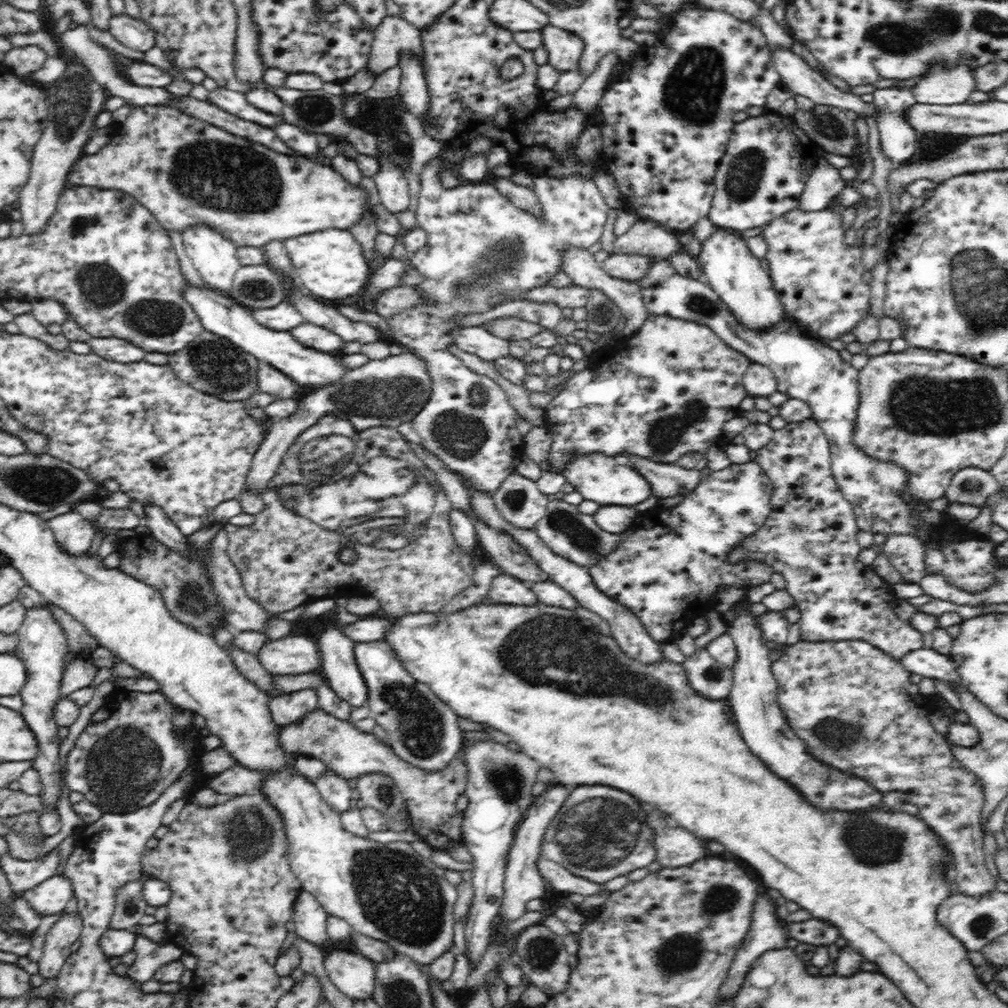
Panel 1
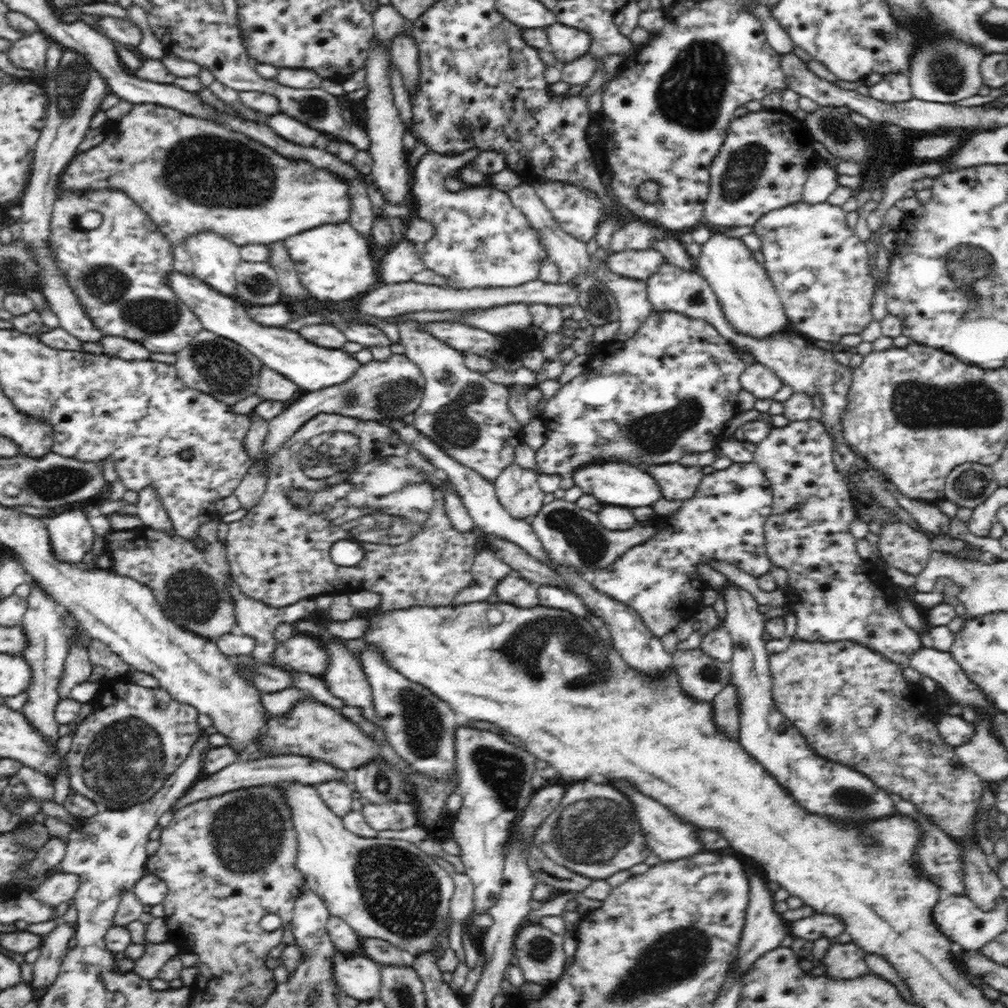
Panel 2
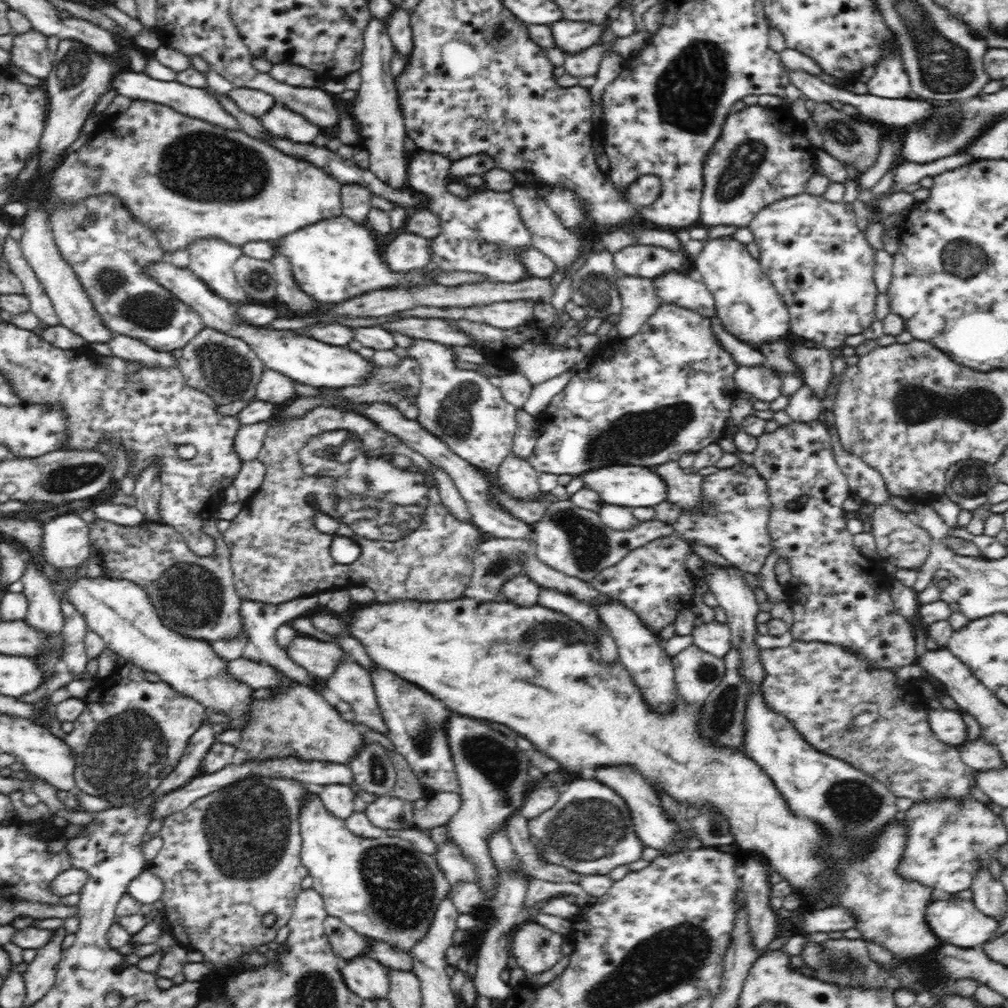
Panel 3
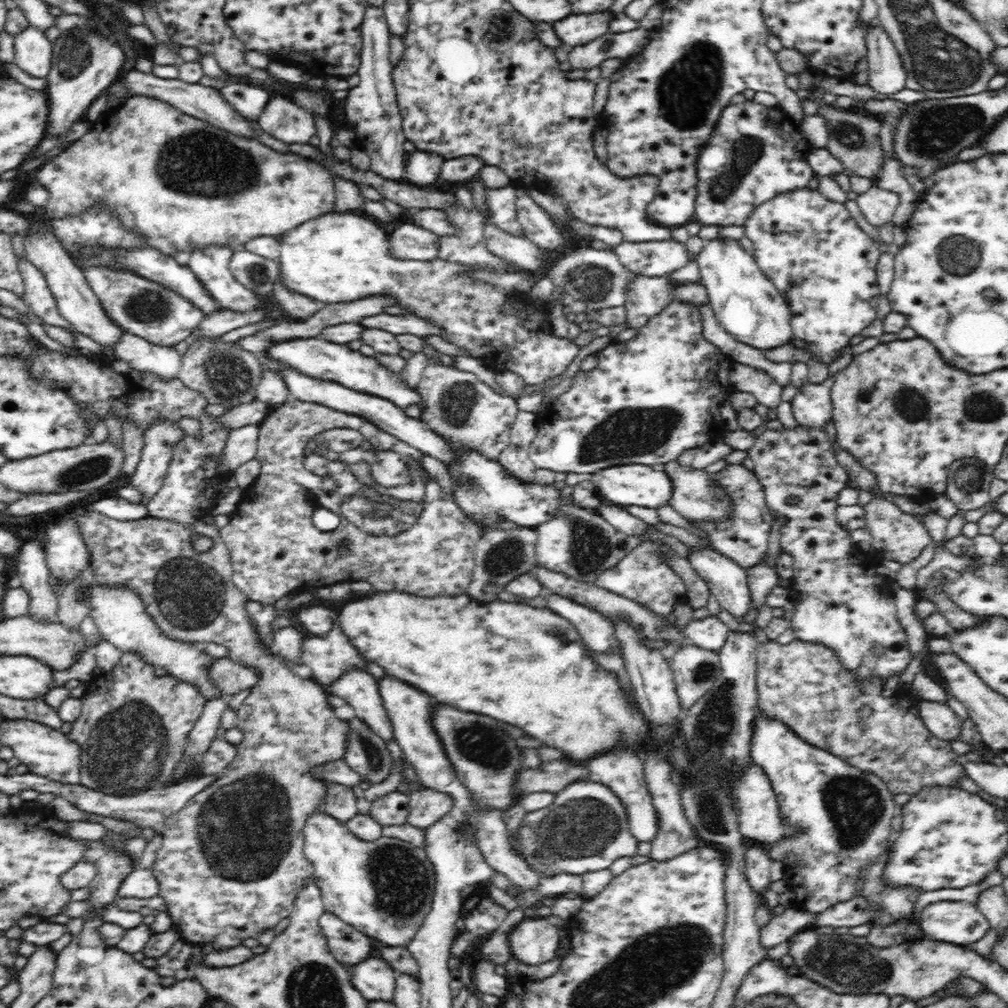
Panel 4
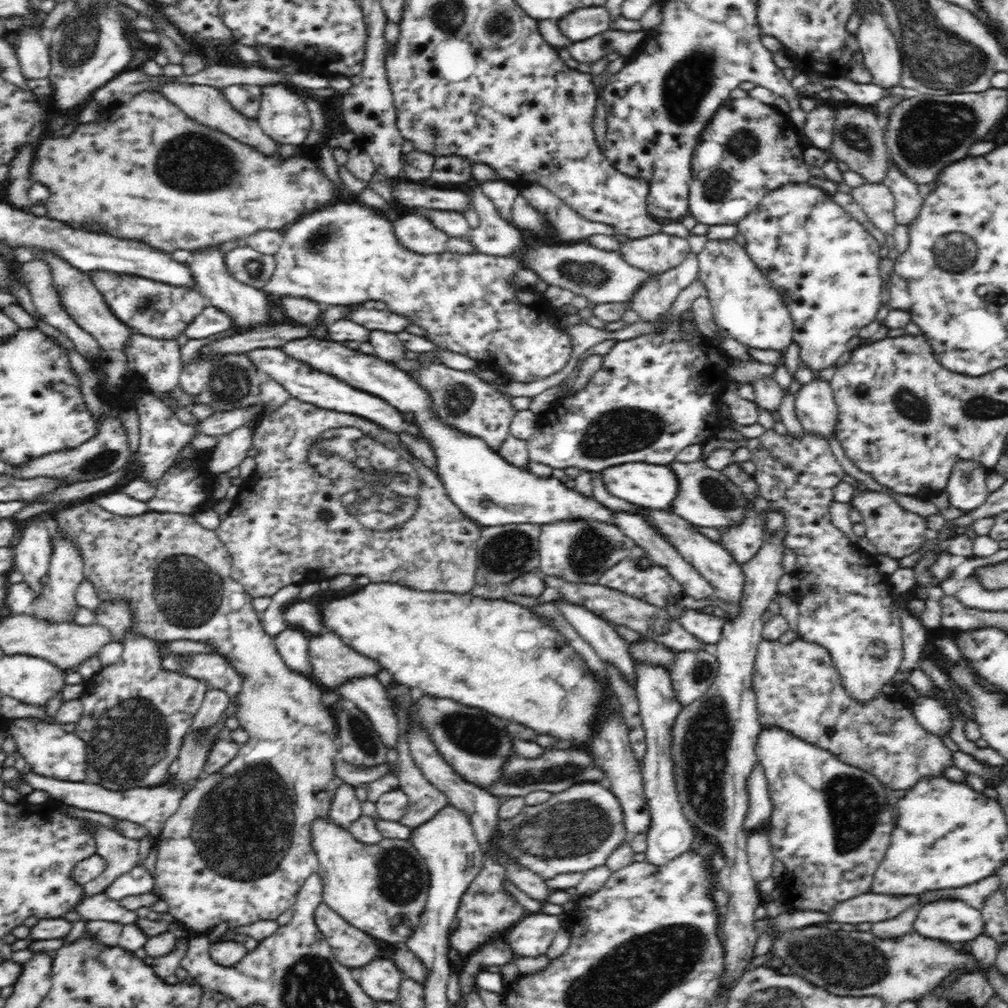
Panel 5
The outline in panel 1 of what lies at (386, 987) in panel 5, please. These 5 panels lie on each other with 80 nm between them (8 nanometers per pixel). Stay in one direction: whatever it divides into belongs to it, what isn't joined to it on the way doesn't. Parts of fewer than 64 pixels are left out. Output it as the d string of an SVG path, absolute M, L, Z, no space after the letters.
M332 948L324 955L324 969L334 986L354 1000L372 998L376 984L375 963L355 951Z

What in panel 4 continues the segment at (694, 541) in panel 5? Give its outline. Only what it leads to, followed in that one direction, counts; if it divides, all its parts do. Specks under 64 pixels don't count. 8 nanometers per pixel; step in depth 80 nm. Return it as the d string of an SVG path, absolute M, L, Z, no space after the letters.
M708 543L702 549L690 549L688 560L707 582L711 594L716 597L721 608L730 612L734 620L743 622L746 612L752 611L746 569L720 555Z

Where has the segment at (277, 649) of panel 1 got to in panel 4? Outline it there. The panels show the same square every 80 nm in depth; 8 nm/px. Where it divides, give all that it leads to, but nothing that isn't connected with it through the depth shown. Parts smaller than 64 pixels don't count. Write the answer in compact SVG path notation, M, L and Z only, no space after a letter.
M335 624L326 636L306 638L302 641L300 663L310 666L313 680L318 680L320 684L330 684L338 677L341 677L343 672L346 672L348 669L358 667L366 670L364 661L359 653L355 646L346 638L339 624Z

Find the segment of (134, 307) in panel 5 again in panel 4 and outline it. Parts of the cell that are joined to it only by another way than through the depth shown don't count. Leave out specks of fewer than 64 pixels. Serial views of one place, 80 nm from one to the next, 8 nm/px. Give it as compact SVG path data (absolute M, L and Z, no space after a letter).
M80 265L79 268L109 319L126 333L140 336L152 344L175 346L182 340L190 340L190 334L204 318L197 306L177 292L137 275L130 269L110 269L102 265Z

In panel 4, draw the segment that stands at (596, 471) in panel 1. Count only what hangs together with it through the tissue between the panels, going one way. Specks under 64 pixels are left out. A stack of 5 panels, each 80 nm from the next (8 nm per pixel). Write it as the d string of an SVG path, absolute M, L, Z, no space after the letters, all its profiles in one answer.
M628 464L628 466L616 466L616 468L604 468L595 473L593 482L596 482L600 494L614 502L624 506L644 506L644 508L660 508L662 504L668 504L672 496L672 484L666 472L652 470L644 464Z

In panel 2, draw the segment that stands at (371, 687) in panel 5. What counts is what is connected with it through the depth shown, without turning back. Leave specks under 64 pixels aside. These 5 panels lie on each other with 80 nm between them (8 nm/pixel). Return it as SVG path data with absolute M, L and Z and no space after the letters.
M338 639L322 644L329 656L324 674L328 689L346 705L360 708L363 718L376 725L378 720L373 707L372 689L361 662Z

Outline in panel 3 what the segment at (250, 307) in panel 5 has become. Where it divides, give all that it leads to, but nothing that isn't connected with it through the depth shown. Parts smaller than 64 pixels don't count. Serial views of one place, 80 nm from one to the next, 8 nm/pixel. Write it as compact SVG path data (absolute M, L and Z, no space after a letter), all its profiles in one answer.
M210 237L209 239L195 240L186 250L189 252L189 269L210 288L210 291L220 298L230 301L237 308L250 304L250 298L247 297L244 288L238 284L235 272L233 271L234 262L238 260L238 256L243 254L241 247Z

